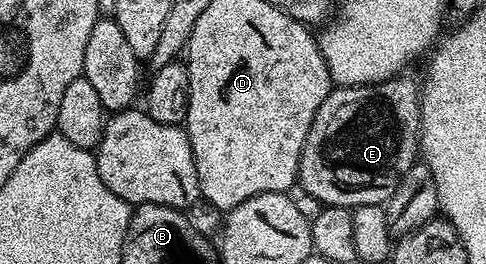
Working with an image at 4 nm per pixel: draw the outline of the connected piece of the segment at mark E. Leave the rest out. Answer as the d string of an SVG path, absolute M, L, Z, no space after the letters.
M410 72L395 74L387 82L377 82L371 86L340 86L331 89L330 95L320 104L320 108L314 114L312 128L308 132L308 140L304 140L304 148L300 152L300 164L298 165L297 185L310 198L315 198L322 206L381 206L389 202L396 192L400 180L408 172L408 168L416 165L416 159L420 154L420 131L422 129L422 99L420 97L419 79L414 79Z

